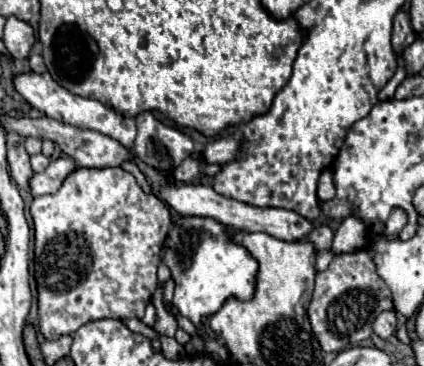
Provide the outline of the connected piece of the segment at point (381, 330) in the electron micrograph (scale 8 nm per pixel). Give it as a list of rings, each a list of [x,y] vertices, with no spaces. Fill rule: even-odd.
[[[385,310],[377,316],[375,324],[373,324],[373,332],[381,338],[389,338],[393,332],[397,330],[397,316],[395,310]]]

